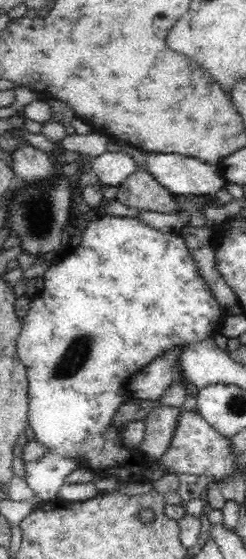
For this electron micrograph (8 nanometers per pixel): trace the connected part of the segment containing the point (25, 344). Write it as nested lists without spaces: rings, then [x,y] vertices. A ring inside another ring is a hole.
[[[98,216],[87,223],[84,229],[79,233],[80,243],[67,253],[65,257],[48,267],[43,275],[43,291],[40,296],[29,303],[28,313],[22,323],[22,331],[16,341],[16,350],[25,368],[26,379],[28,382],[28,425],[35,433],[35,440],[46,448],[46,456],[40,460],[31,460],[25,463],[26,483],[38,498],[39,505],[53,502],[58,497],[59,488],[64,484],[65,477],[71,471],[75,471],[75,467],[80,470],[101,471],[101,473],[109,473],[111,476],[116,476],[121,485],[125,486],[131,482],[141,482],[142,475],[146,468],[145,458],[143,454],[139,454],[138,450],[129,450],[127,446],[121,444],[121,436],[119,429],[107,430],[107,425],[111,423],[115,411],[126,403],[126,384],[133,373],[143,369],[149,365],[154,359],[161,357],[168,351],[171,351],[175,346],[185,347],[189,344],[202,342],[207,338],[213,338],[219,334],[219,325],[225,319],[225,311],[219,305],[217,298],[213,296],[213,292],[208,287],[207,282],[203,280],[203,276],[199,274],[197,262],[193,260],[188,253],[185,240],[180,234],[165,233],[159,231],[144,221],[139,221],[138,218],[117,217],[117,216]],[[71,457],[84,457],[75,464],[75,460]]]

